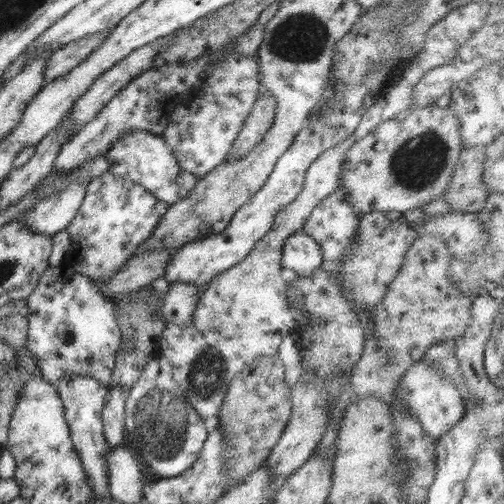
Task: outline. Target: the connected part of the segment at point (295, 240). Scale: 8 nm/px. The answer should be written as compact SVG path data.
M302 230L286 238L282 246L282 266L294 270L298 275L314 274L323 263L322 249L318 243Z

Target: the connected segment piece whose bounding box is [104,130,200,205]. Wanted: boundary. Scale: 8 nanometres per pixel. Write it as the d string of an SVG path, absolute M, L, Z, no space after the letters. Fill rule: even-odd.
M142 130L122 136L122 139L116 140L104 154L109 155L110 168L108 168L108 172L110 174L142 185L167 205L184 200L191 194L192 188L200 179L194 173L180 167L177 157L166 145L162 136L142 132Z

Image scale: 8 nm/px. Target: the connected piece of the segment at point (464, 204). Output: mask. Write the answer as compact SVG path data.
M484 146L464 147L461 150L448 194L444 194L443 198L450 204L450 211L476 214L484 208L490 193L488 185L482 180L482 164L485 159Z

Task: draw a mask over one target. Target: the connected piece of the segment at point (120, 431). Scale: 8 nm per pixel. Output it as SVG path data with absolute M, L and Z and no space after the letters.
M120 383L108 387L106 405L102 411L103 432L107 446L114 447L114 445L125 444L125 402L130 388Z

